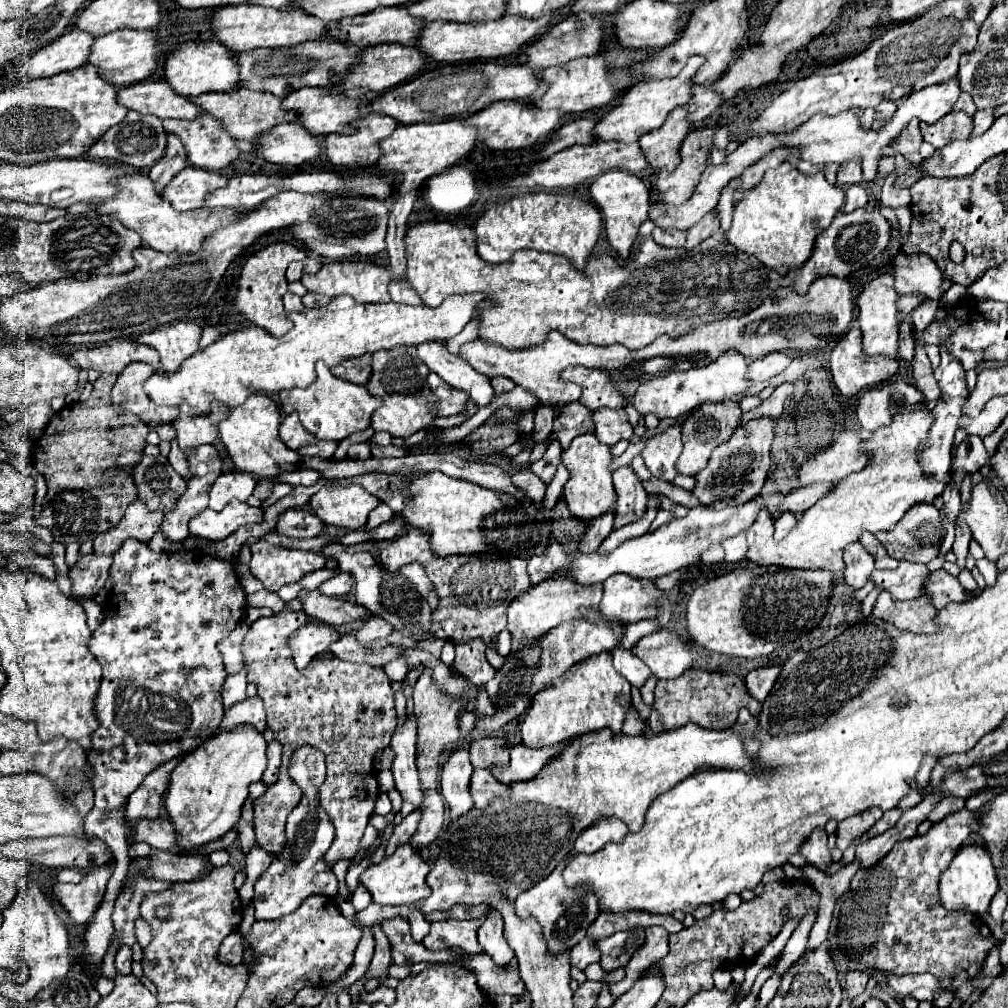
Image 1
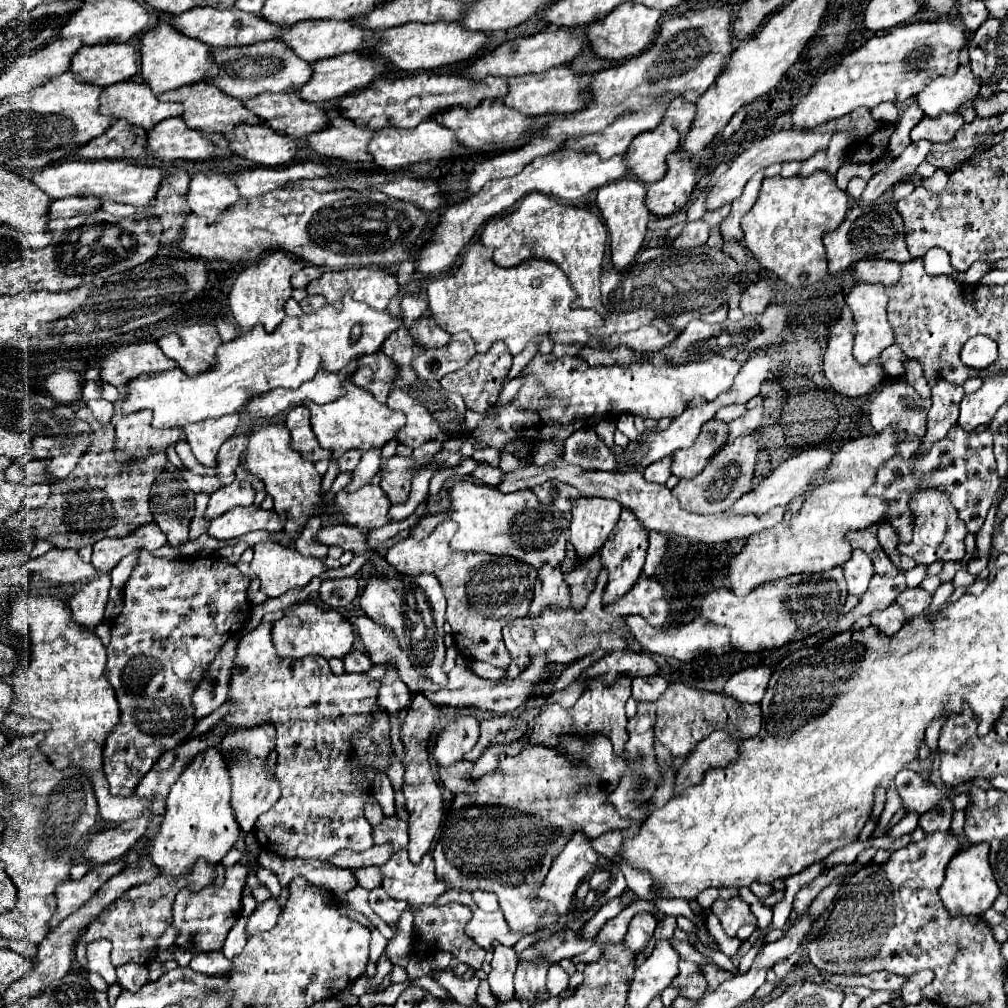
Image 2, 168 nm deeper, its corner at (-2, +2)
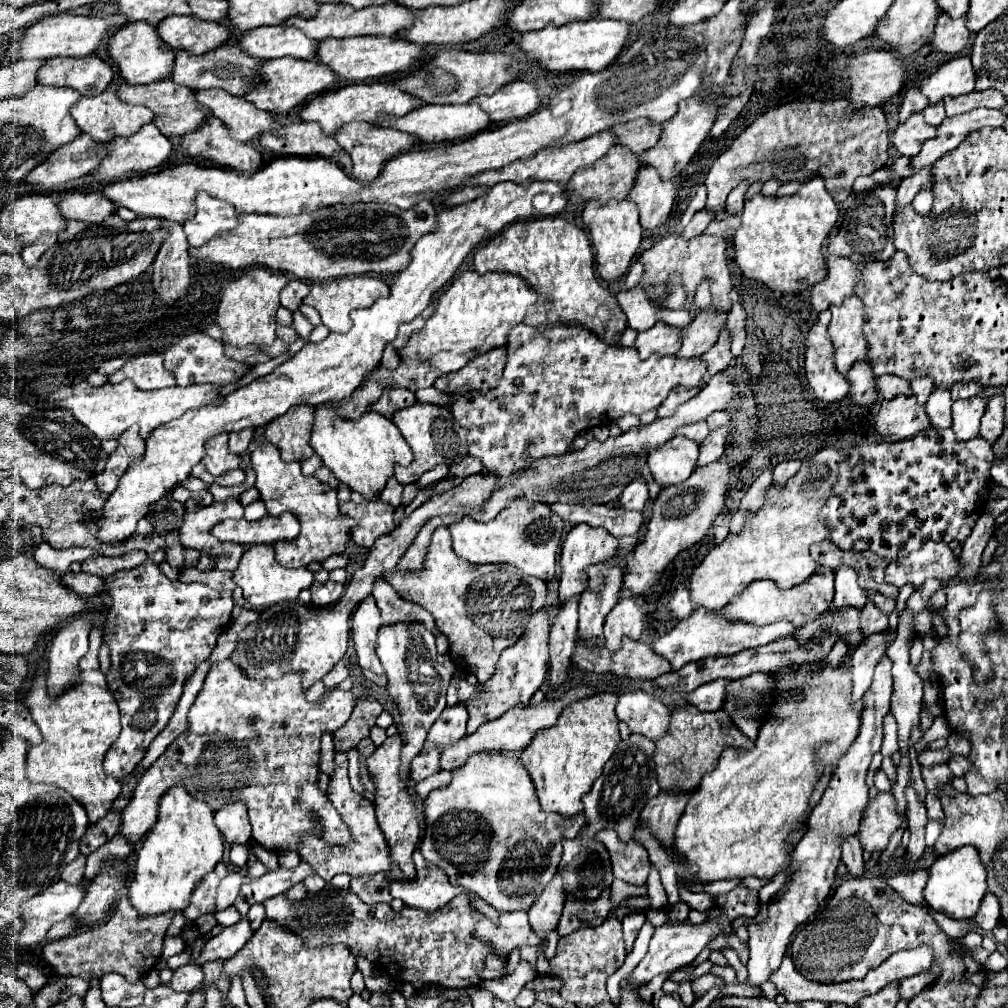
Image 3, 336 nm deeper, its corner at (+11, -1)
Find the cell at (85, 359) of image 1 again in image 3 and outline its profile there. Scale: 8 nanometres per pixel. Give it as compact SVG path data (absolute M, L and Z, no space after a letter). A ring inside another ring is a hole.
M140 354L126 360L126 364L108 376L108 382L118 384L122 380L130 378L138 388L152 390L152 388L164 388L176 384L174 376L164 368L162 354Z

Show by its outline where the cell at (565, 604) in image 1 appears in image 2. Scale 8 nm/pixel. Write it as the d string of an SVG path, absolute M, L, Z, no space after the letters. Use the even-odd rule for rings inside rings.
M601 569L601 575L597 579L597 587L591 593L585 609L547 609L541 617L523 617L515 619L509 625L503 627L503 641L511 653L511 665L505 677L517 677L517 673L523 673L529 667L529 661L533 661L537 655L549 655L545 661L553 661L555 667L567 667L587 655L591 655L597 649L605 651L635 651L641 653L643 649L637 645L637 641L631 639L629 629L625 629L625 623L621 617L613 617L605 613L601 605L601 595L605 589L605 569Z

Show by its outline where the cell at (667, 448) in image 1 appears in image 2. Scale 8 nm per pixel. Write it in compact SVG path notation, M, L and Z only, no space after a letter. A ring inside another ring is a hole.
M665 457L653 465L649 465L647 469L643 469L643 477L649 483L665 483L671 477L671 457Z

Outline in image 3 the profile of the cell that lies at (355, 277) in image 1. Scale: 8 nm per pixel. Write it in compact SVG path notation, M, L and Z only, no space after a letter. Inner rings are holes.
M346 276L310 284L310 294L304 298L304 304L314 306L322 316L322 324L326 324L332 332L348 332L348 328L352 328L350 312L372 306L380 296L388 296L388 284L384 280L374 276Z

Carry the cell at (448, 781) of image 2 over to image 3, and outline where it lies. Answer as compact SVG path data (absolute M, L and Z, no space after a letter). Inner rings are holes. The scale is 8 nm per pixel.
M432 750L432 752L426 752L426 754L418 754L412 758L412 764L410 764L410 776L414 782L422 782L426 780L428 776L436 774L440 770L440 750Z

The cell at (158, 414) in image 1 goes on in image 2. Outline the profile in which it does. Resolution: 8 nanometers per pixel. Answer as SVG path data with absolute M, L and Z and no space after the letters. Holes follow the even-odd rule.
M115 401L115 415L111 425L117 431L115 457L121 465L143 461L155 451L165 451L181 437L181 429L155 429L151 427L151 413L139 411L133 415L121 415L121 405Z

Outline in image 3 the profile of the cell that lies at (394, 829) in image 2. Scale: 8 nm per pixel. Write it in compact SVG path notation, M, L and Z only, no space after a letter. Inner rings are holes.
M336 754L336 770L334 770L334 776L332 776L330 786L328 786L328 798L332 800L332 804L340 812L342 820L350 828L352 840L348 844L344 844L344 846L330 846L330 844L324 844L318 836L308 836L310 838L308 844L306 844L306 840L302 840L302 848L300 848L302 860L310 862L314 866L314 872L320 874L320 877L326 883L330 883L332 876L336 876L340 872L348 872L350 876L364 876L364 874L386 872L390 868L388 842L386 842L386 838L384 838L384 834L382 834L382 830L378 826L372 802L366 800L364 796L356 794L352 790L350 782L348 782L348 758L346 758L346 754ZM312 856L314 856L314 860L312 860Z

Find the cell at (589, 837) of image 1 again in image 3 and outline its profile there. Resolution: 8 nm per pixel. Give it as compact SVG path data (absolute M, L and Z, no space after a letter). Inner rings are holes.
M605 828L595 836L606 846L612 866L613 875L628 884L644 884L648 878L648 872L652 868L648 860L648 852L642 844L630 840L622 842L613 829Z

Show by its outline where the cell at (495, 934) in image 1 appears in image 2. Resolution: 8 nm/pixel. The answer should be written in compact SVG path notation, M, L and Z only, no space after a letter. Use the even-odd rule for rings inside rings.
M495 945L493 947L493 961L491 961L491 973L489 973L489 987L497 1001L507 1003L513 997L513 975L519 959L517 953L511 947Z

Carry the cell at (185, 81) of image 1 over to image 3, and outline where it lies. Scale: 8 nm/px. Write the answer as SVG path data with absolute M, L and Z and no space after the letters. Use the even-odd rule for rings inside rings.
M144 20L128 22L120 30L116 30L116 34L108 40L108 52L128 84L154 84L172 78L176 52L162 38L158 38L156 28L146 24Z

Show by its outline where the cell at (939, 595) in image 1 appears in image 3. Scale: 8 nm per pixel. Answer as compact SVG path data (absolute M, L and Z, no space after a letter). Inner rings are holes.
M874 602L864 604L860 618L862 618L860 622L864 624L866 636L870 636L872 632L882 632L884 628L888 628L888 614L884 614Z

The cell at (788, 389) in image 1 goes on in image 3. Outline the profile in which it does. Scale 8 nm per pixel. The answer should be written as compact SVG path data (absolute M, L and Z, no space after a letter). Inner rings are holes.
M720 426L714 428L706 440L700 444L700 458L698 458L698 466L700 464L710 464L716 458L720 458L726 450L726 436L730 432L730 426Z

